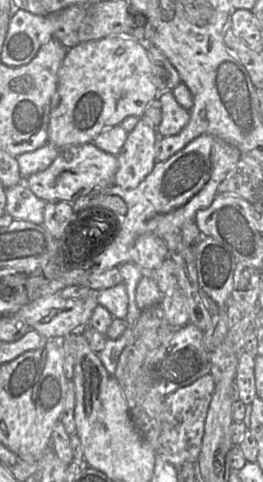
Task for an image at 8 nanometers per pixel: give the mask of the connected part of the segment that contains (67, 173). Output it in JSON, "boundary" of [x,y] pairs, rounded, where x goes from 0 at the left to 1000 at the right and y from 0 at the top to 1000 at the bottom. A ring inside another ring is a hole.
{"boundary":[[[354,297],[266,301],[224,309],[224,320],[175,353],[114,363],[95,376],[103,388],[171,419],[274,421],[365,390],[433,384],[445,351],[445,324],[380,311]]]}

